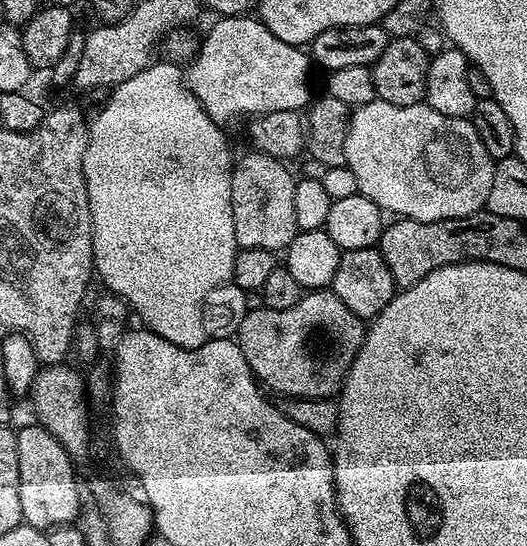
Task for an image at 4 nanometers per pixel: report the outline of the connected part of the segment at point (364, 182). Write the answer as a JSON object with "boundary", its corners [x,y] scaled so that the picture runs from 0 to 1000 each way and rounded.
{"boundary":[[[717,179],[664,207],[655,289],[657,308],[670,311],[670,326],[677,326],[679,357],[706,366],[729,390],[799,407],[865,403],[911,386],[928,363],[928,341],[935,341],[941,297],[928,275],[913,267],[913,253],[905,253],[892,218],[829,209],[808,187],[746,194],[746,187]]]}

